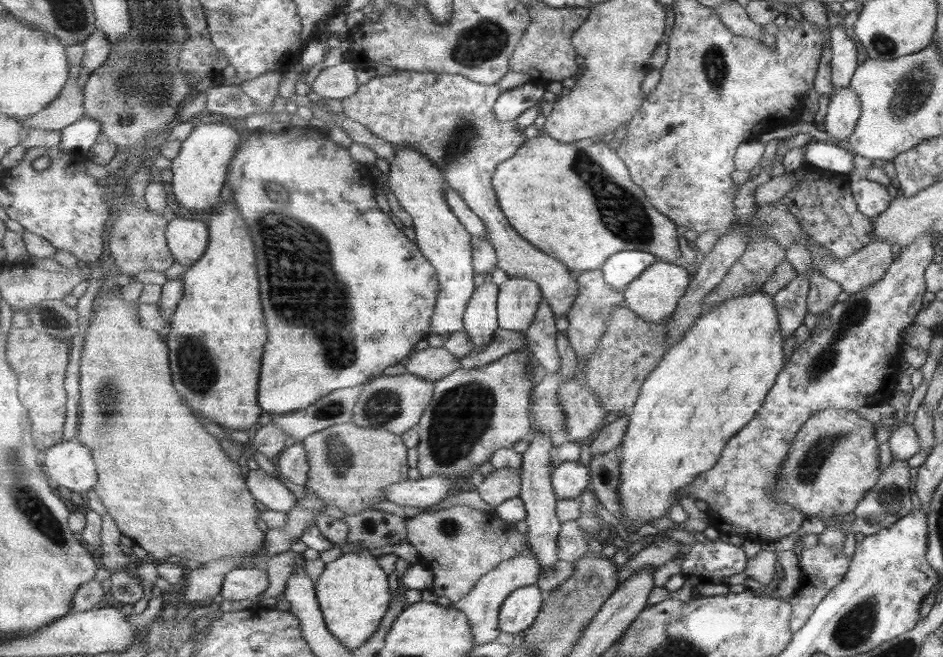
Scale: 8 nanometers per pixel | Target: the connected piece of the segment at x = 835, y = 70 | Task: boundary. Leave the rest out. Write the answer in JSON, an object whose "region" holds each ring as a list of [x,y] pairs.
{"region":[[[839,24],[830,29],[830,64],[831,81],[834,90],[848,87],[858,67],[858,47],[857,44],[848,37],[844,27]]]}

